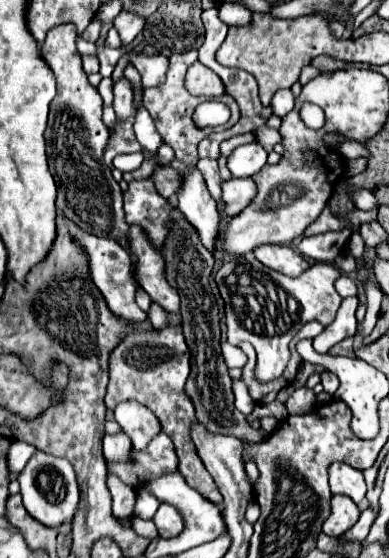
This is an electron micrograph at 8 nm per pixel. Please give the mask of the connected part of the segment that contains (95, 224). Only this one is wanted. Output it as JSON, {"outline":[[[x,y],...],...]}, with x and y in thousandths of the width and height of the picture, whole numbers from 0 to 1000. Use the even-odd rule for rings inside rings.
{"outline":[[[144,45],[123,56],[103,99],[113,113],[144,138],[149,167],[129,185],[129,210],[118,231],[118,278],[129,292],[129,310],[149,335],[144,371],[185,392],[211,414],[237,418],[267,428],[319,425],[334,439],[334,450],[355,461],[350,504],[427,557],[463,554],[463,532],[447,514],[422,496],[422,464],[386,425],[365,414],[360,403],[334,403],[314,375],[314,339],[283,314],[283,299],[267,299],[262,267],[283,246],[278,228],[262,217],[262,174],[247,156],[231,152],[211,124],[211,106],[195,88],[195,52],[190,45]]]}

